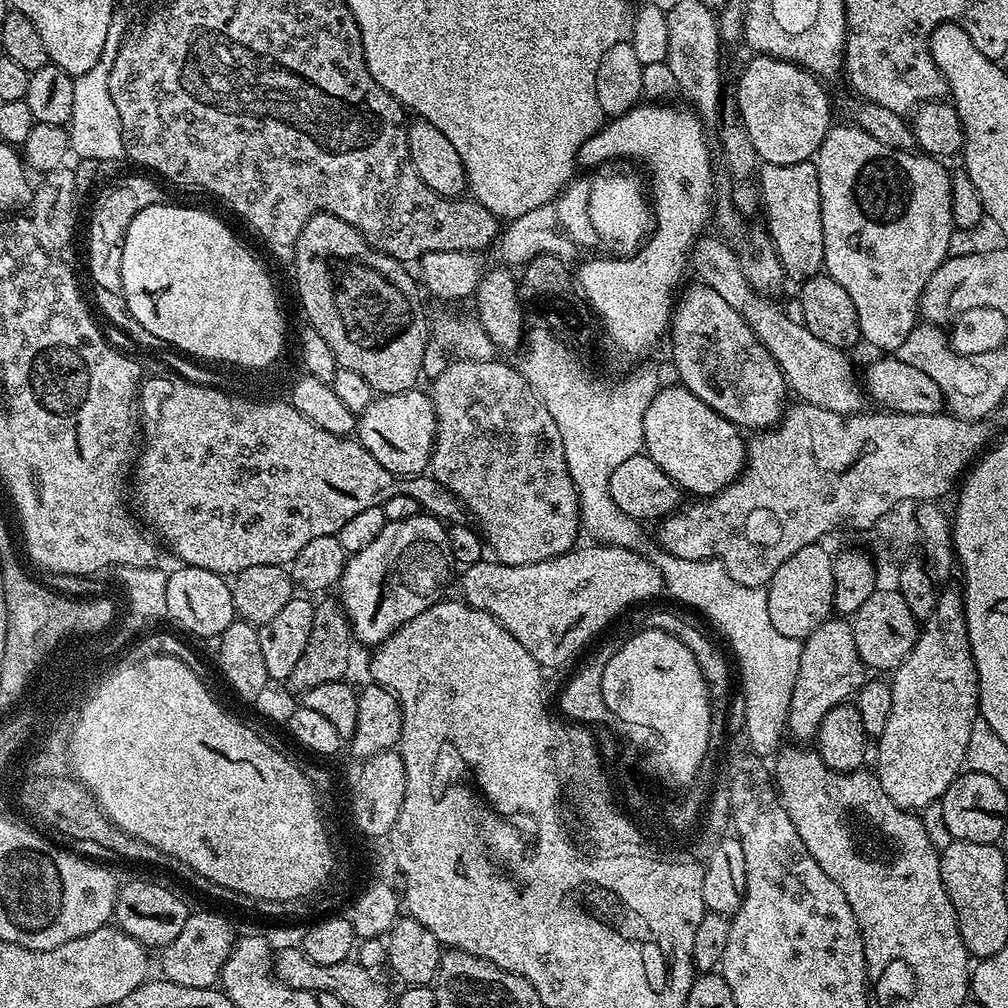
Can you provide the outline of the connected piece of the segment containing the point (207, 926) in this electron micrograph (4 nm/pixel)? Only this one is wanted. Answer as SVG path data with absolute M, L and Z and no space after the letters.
M193 911L186 918L186 926L182 926L178 938L170 942L159 953L160 968L163 979L178 982L178 986L198 986L211 988L219 981L220 971L230 958L230 950L236 945L238 932L224 916L216 912Z

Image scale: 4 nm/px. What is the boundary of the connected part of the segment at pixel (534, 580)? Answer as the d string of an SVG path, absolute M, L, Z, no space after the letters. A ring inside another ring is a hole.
M613 544L591 545L593 548L577 546L561 556L551 556L542 562L530 562L522 566L501 564L492 558L479 560L463 569L460 592L465 604L490 614L540 663L541 669L560 668L591 636L596 636L619 612L631 604L652 600L665 591L662 574L647 555L630 548L615 548Z

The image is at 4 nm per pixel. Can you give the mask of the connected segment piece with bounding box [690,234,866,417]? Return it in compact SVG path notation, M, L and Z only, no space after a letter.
M701 234L690 249L690 268L697 272L699 279L706 286L718 290L734 310L754 330L754 334L766 346L784 376L785 385L797 392L799 399L815 408L821 408L834 414L851 417L859 413L866 404L866 393L862 387L858 368L852 365L847 351L835 348L829 343L814 338L799 319L791 320L778 305L768 301L765 295L755 292L750 286L740 266L737 251L728 244L723 244L716 236Z

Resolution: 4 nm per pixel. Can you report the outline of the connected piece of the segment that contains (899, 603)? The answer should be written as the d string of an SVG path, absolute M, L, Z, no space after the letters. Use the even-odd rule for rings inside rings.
M877 587L870 598L850 617L854 630L854 646L858 646L858 654L862 658L865 669L877 668L877 673L888 674L896 669L912 652L918 635L918 621L910 614L910 606L906 606L906 598L895 587Z

